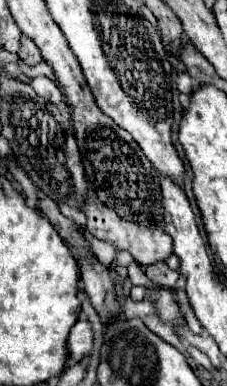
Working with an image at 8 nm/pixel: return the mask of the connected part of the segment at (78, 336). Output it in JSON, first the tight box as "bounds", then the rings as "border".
{"bounds":[67,320,93,362],"border":[[[77,320],[67,338],[67,352],[71,362],[81,362],[89,356],[89,348],[93,346],[93,332],[89,320]]]}

